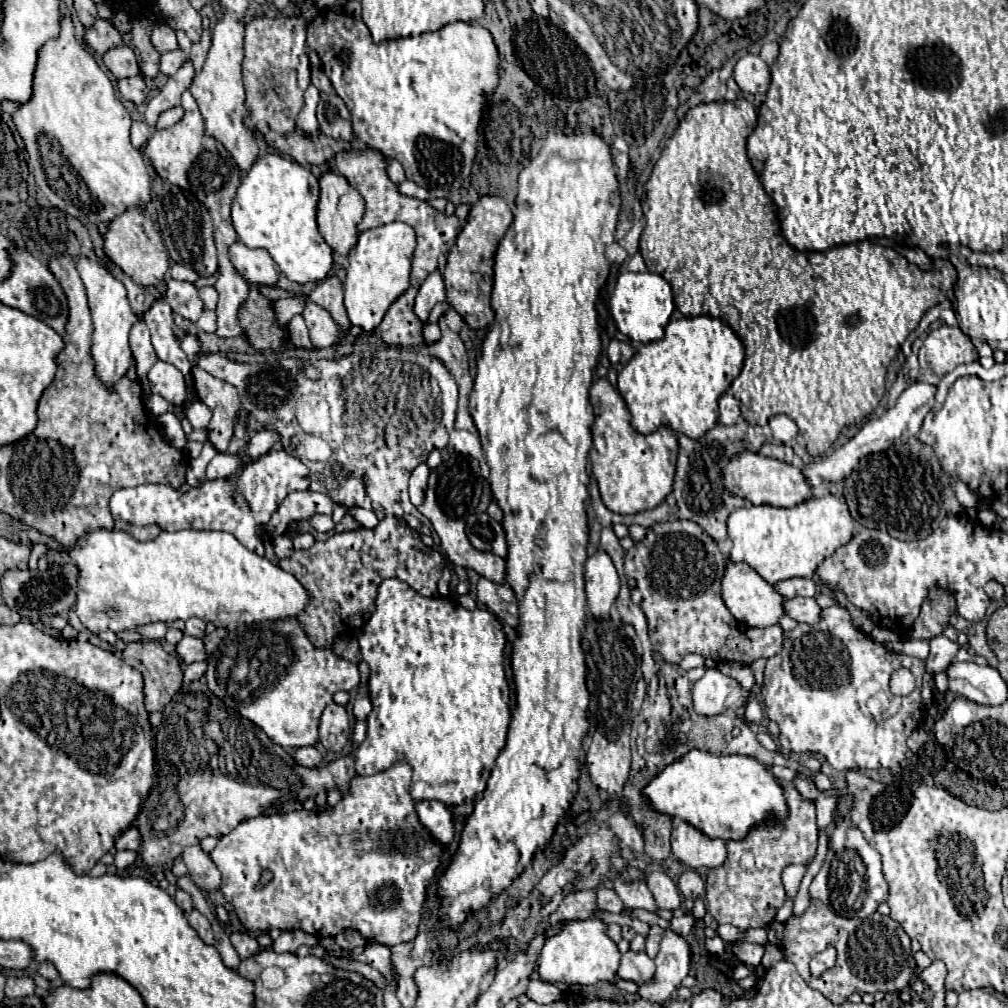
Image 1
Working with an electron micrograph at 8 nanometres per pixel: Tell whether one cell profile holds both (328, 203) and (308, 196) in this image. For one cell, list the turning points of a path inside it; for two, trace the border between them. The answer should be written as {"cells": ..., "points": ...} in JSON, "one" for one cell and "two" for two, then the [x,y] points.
{"cells":"two","points":[[319,179],[320,198],[316,221],[323,240],[333,251],[336,262]]}

